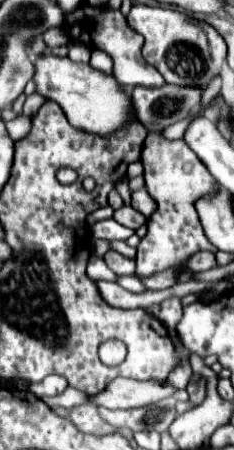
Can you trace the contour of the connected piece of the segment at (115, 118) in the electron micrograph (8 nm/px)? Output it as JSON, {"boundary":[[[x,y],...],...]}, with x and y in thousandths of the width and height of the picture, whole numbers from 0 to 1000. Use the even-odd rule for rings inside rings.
{"boundary":[[[201,113],[201,122],[184,122],[150,140],[141,180],[158,184],[158,207],[244,224],[278,247],[295,273],[346,291],[474,300],[585,269],[585,251],[568,247],[568,224],[543,211],[543,202],[500,184],[491,167],[415,158],[380,140],[312,140],[286,127],[252,131]]]}

